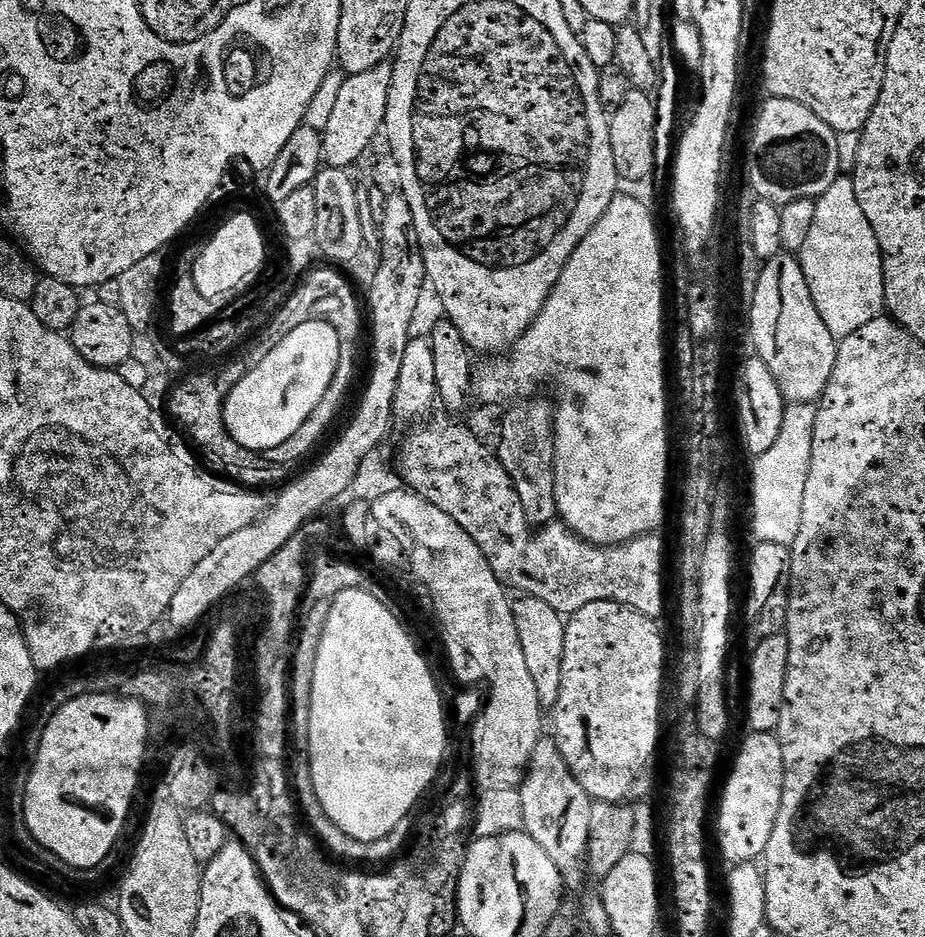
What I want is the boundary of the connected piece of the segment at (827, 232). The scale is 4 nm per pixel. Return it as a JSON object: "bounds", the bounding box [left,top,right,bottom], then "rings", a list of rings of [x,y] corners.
{"bounds":[798,178,885,338],"rings":[[[837,178],[828,190],[814,201],[816,209],[812,225],[809,227],[805,244],[798,253],[804,278],[810,288],[813,306],[816,307],[826,330],[832,336],[843,338],[862,330],[866,322],[874,322],[885,311],[884,307],[884,258],[880,255],[878,238],[862,214],[856,192],[852,189],[851,179]]]}

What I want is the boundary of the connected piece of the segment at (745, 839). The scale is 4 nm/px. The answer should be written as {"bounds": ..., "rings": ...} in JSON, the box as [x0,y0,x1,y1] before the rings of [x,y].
{"bounds":[716,732,784,865],"rings":[[[770,732],[748,734],[732,764],[732,773],[724,784],[724,793],[720,796],[720,813],[716,816],[720,840],[724,843],[720,852],[728,859],[729,865],[750,864],[763,857],[766,842],[770,840],[770,830],[776,821],[783,781],[784,763],[775,735]]]}

